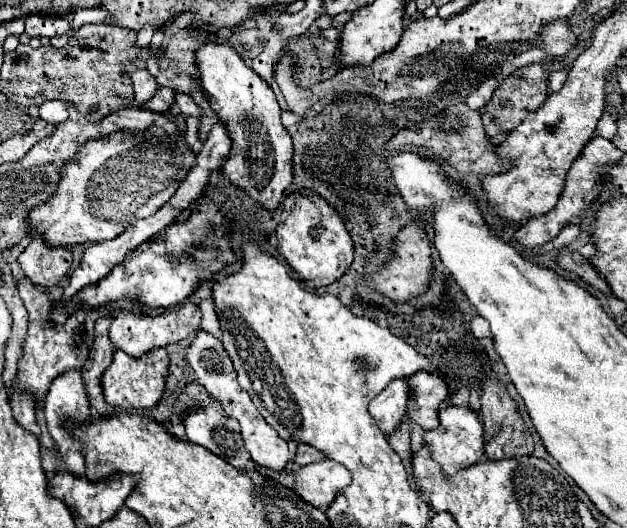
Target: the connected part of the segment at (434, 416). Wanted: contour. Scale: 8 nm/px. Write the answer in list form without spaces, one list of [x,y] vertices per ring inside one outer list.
[[[416,372],[414,376],[406,378],[410,386],[408,398],[408,416],[418,422],[424,430],[438,428],[438,410],[450,400],[452,392],[448,382],[432,372]]]

